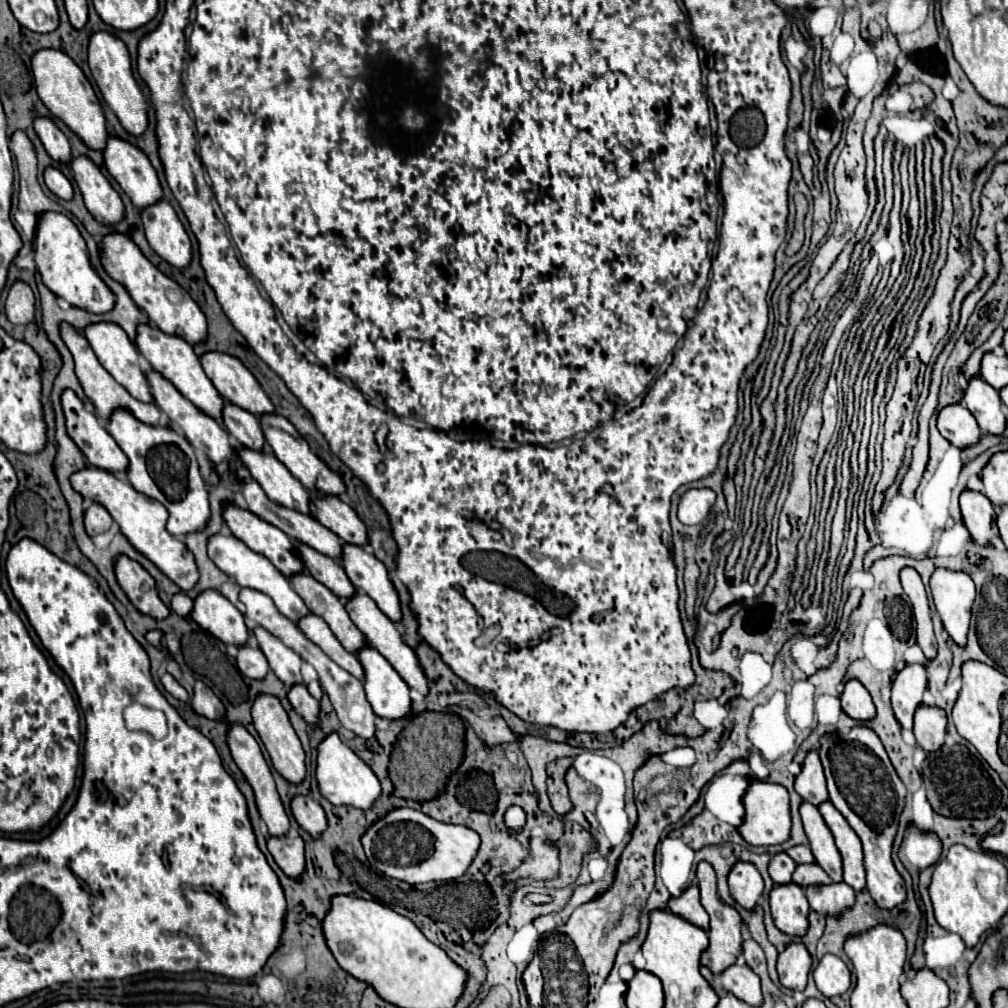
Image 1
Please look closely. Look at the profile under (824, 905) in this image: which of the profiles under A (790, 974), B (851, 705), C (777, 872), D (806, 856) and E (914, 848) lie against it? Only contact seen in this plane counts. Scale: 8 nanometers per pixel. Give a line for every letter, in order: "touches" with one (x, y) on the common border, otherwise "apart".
A: apart
B: apart
C: apart
D: apart
E: apart

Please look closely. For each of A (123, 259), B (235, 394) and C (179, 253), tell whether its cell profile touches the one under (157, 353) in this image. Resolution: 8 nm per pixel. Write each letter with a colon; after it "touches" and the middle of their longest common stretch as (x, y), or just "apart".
A: touches (171, 334)
B: touches (211, 381)
C: apart

